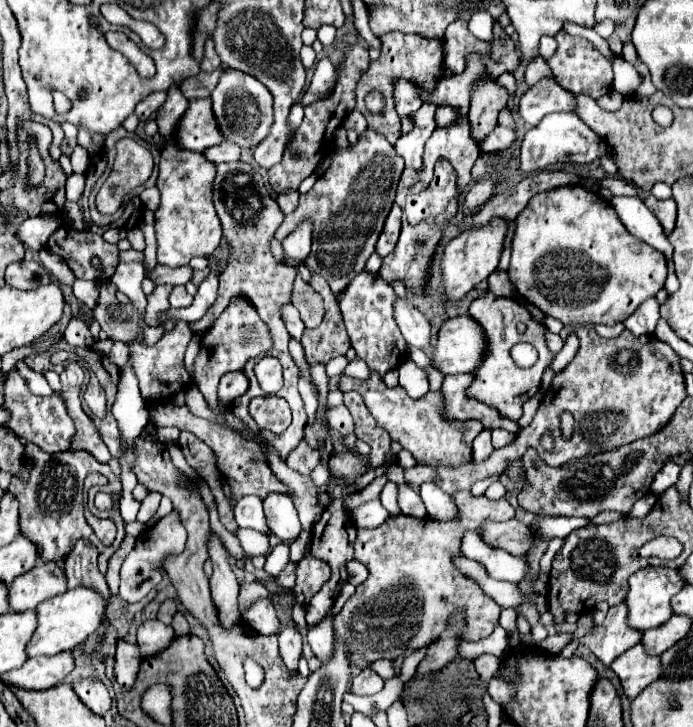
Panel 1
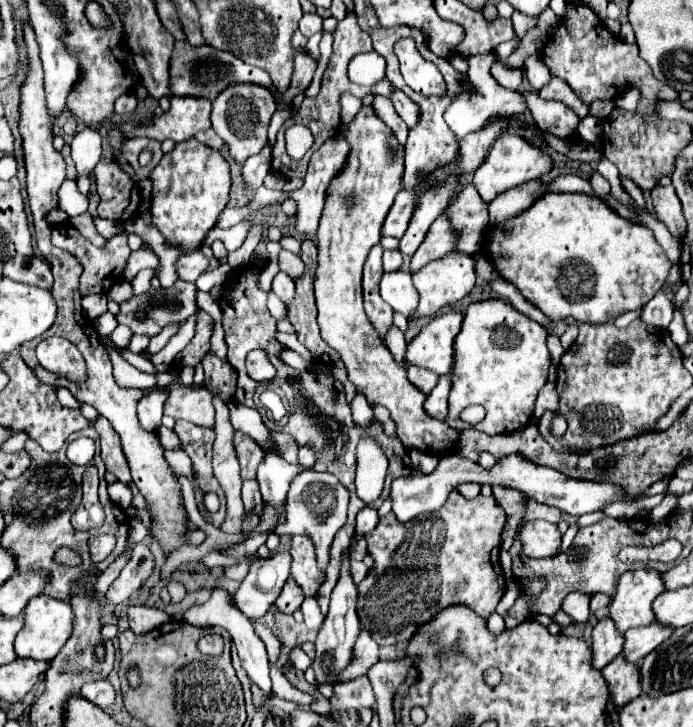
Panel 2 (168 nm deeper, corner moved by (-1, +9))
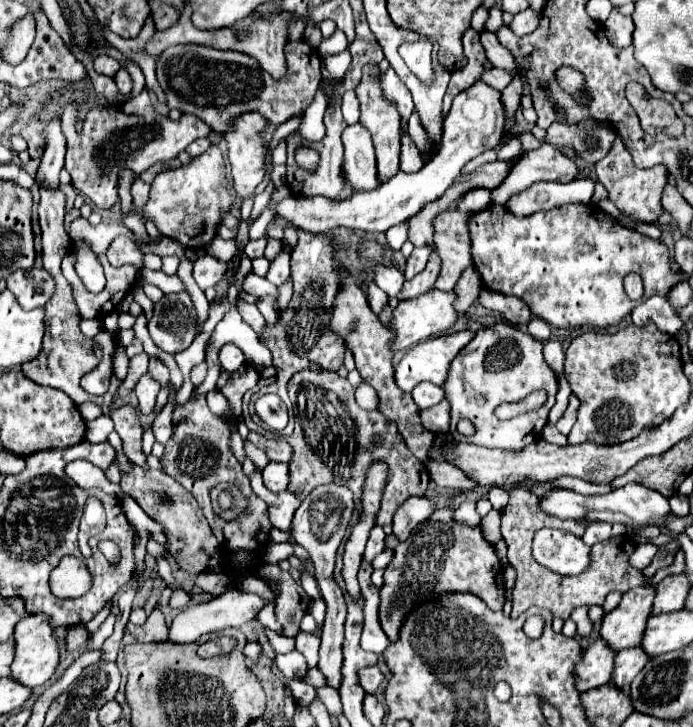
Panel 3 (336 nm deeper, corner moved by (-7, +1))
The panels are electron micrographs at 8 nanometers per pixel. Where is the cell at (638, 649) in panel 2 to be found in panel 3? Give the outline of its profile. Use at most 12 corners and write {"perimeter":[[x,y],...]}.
{"perimeter":[[639,647],[615,655],[611,685],[627,691],[649,661]]}

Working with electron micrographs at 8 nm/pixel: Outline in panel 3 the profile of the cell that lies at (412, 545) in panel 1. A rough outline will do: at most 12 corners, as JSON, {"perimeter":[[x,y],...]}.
{"perimeter":[[439,509],[385,569],[389,641],[423,601],[471,591],[505,603],[503,567],[481,527]]}

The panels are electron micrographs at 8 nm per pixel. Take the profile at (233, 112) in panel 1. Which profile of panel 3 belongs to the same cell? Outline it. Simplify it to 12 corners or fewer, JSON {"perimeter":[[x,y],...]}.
{"perimeter":[[259,115],[235,119],[223,135],[233,169],[233,191],[253,197],[263,181],[267,123]]}

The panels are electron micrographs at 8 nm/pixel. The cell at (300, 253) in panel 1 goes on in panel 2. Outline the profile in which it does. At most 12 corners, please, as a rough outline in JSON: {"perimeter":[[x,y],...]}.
{"perimeter":[[341,133],[309,161],[297,203],[295,235],[313,239],[329,179],[337,175],[349,145]]}

